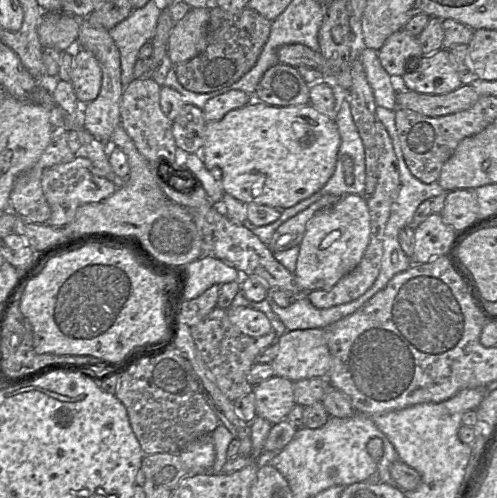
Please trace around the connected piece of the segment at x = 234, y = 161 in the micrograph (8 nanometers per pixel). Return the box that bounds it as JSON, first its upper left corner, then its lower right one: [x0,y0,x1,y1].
[200,100,340,210]

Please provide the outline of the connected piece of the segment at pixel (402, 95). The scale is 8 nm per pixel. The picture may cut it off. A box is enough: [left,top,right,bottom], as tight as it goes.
[397,85,481,117]

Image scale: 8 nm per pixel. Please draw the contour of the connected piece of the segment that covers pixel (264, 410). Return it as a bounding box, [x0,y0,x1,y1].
[253,376,296,424]

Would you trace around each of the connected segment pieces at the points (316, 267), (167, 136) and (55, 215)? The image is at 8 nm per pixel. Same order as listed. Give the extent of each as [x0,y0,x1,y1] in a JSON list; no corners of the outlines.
[[294,194,370,295],[120,78,188,169],[39,153,117,227]]

